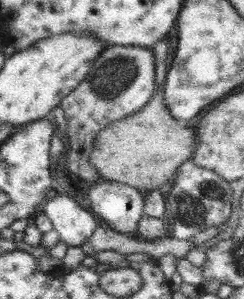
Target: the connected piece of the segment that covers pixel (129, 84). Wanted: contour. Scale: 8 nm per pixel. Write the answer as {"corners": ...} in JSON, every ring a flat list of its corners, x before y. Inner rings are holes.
{"corners":[[109,45,95,60,89,74,79,86,65,96,59,105,67,119,65,137,69,139,67,171,72,179,95,181,100,173,89,163,93,141,107,125,139,112,155,92,155,56,153,50,143,46]]}

